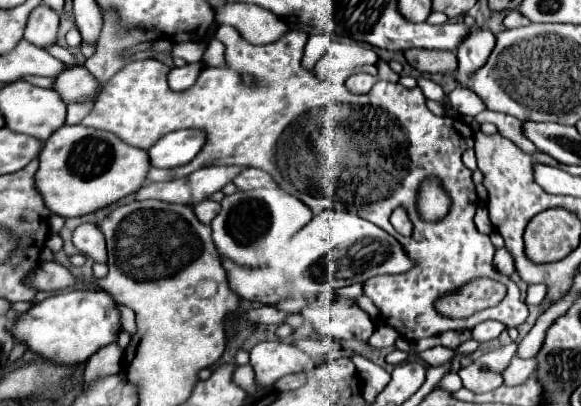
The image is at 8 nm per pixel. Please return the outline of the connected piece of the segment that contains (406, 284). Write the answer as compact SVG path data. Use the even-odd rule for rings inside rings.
M221 25L215 31L215 37L219 37L225 45L225 65L205 67L197 83L193 85L193 89L183 93L171 91L167 85L169 67L157 59L131 61L115 77L111 77L111 81L107 81L107 85L101 89L95 101L93 111L81 123L101 131L111 131L125 143L144 150L149 149L165 133L199 127L207 133L207 143L199 151L199 155L191 163L179 169L153 169L149 171L147 181L171 181L177 177L187 177L205 165L257 167L269 173L283 191L291 193L293 197L299 197L299 201L303 201L315 215L325 209L349 211L379 225L383 231L391 233L403 245L411 261L415 261L415 267L409 269L407 273L367 279L363 283L363 295L367 295L375 303L375 307L381 311L381 319L407 341L439 335L449 329L475 327L477 323L487 319L497 319L507 327L517 327L527 319L527 305L521 303L519 287L507 275L501 275L493 267L495 247L487 235L475 229L475 223L473 223L473 215L477 209L477 193L471 181L471 171L461 161L463 151L473 147L473 129L467 123L463 123L461 119L433 115L427 109L425 95L419 87L407 89L399 83L377 81L369 93L353 95L343 83L323 83L323 81L319 83L319 79L302 66L305 43L307 43L307 33L303 31L297 31L297 29L287 31L279 41L269 45L247 43L239 35L239 31L231 25ZM243 73L257 77L259 85L245 87L241 81ZM319 115L331 115L331 125L335 125L335 129L331 129L331 157L325 157L321 155L321 151L317 151L315 141L319 135ZM427 177L437 177L445 193L451 197L451 209L447 217L433 223L423 221L417 211L417 191L421 181ZM399 205L403 205L409 211L409 219L413 221L411 237L399 235L389 223L391 211ZM475 277L491 277L505 283L507 297L497 307L479 311L469 319L441 317L435 311L433 301L439 299L441 295L453 293L455 289L459 289L461 285L465 285Z

